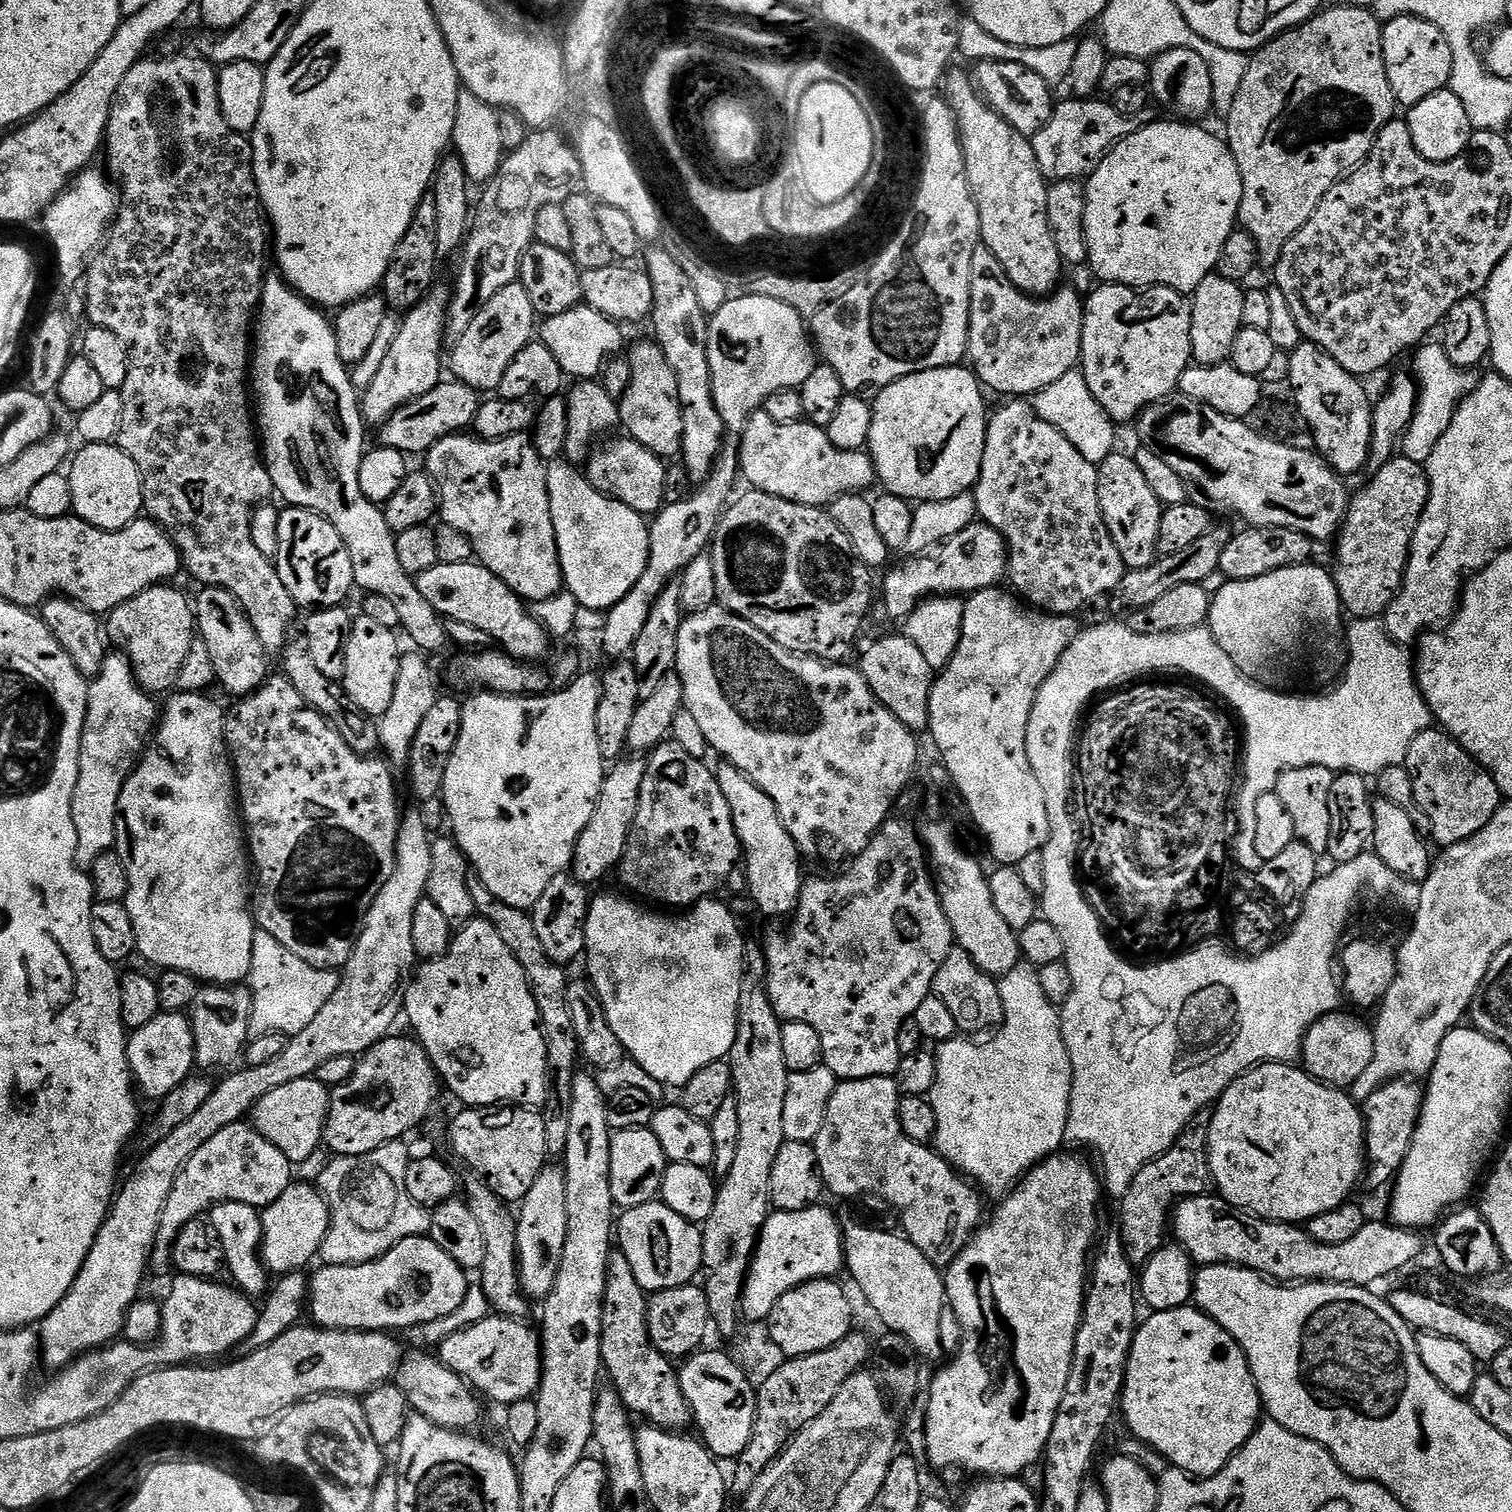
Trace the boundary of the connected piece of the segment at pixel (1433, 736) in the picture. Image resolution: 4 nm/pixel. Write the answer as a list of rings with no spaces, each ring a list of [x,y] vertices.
[[[1439,727],[1427,728],[1410,742],[1403,765],[1414,782],[1416,807],[1424,812],[1426,825],[1441,849],[1478,834],[1500,809],[1502,797],[1492,775],[1453,736]]]

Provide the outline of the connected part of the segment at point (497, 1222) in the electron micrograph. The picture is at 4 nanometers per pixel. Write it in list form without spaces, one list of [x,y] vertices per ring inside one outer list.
[[[468,1174],[465,1180],[463,1177],[462,1192],[465,1192],[463,1195],[470,1214],[474,1214],[474,1218],[478,1218],[478,1226],[482,1226],[482,1242],[486,1242],[486,1258],[478,1270],[485,1298],[501,1316],[527,1317],[530,1300],[520,1289],[520,1268],[516,1265],[517,1217],[508,1213],[509,1205],[494,1194],[492,1185],[483,1176]]]

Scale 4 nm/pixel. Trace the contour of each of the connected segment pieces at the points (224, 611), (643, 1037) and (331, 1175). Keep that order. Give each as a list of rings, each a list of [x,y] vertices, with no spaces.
[[[204,586],[199,591],[196,600],[194,596],[194,615],[198,637],[206,642],[207,653],[213,662],[215,683],[221,684],[232,698],[243,698],[251,692],[257,692],[270,675],[270,656],[265,652],[262,642],[258,642],[258,634],[254,634],[250,618],[246,618],[238,598],[234,598],[230,590]]]
[[[600,896],[591,901],[588,905],[588,917],[584,923],[584,956],[588,960],[587,979],[592,985],[592,989],[598,994],[602,1002],[602,1010],[606,1014],[606,1022],[610,1030],[614,1030],[614,1035],[618,1037],[618,1042],[622,1042],[625,1053],[635,1064],[642,1066],[650,1078],[654,1078],[659,1084],[667,1086],[669,1089],[683,1089],[690,1078],[702,1066],[710,1066],[710,1062],[718,1062],[731,1057],[734,1038],[736,1037],[736,1019],[738,1018],[738,990],[742,986],[744,977],[744,946],[745,937],[740,937],[740,928],[736,925],[736,920],[732,917],[732,912],[723,904],[720,898],[709,898],[700,900],[692,905],[690,910],[681,911],[679,914],[668,914],[663,916],[660,912],[651,912],[643,903],[635,899],[624,896]]]
[[[395,1140],[378,1146],[378,1150],[370,1150],[370,1154],[332,1156],[321,1170],[318,1187],[330,1210],[330,1226],[319,1254],[324,1264],[365,1264],[377,1260],[406,1238],[428,1235],[432,1213],[414,1202],[406,1191],[406,1166],[410,1159],[406,1145],[404,1140]]]

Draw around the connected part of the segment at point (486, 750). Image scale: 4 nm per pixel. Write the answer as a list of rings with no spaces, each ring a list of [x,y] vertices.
[[[585,671],[576,677],[567,688],[553,690],[543,696],[500,696],[497,692],[477,691],[462,704],[462,726],[458,734],[458,742],[450,754],[450,762],[446,766],[446,778],[442,799],[447,823],[451,835],[458,847],[468,859],[471,871],[494,894],[494,898],[506,902],[506,906],[530,910],[542,898],[542,893],[554,878],[565,875],[571,869],[572,855],[576,849],[582,830],[586,830],[586,822],[594,814],[594,806],[600,797],[602,782],[606,775],[606,761],[602,758],[602,750],[598,750],[598,730],[594,730],[594,714],[598,710],[598,702],[602,698],[600,676]]]

